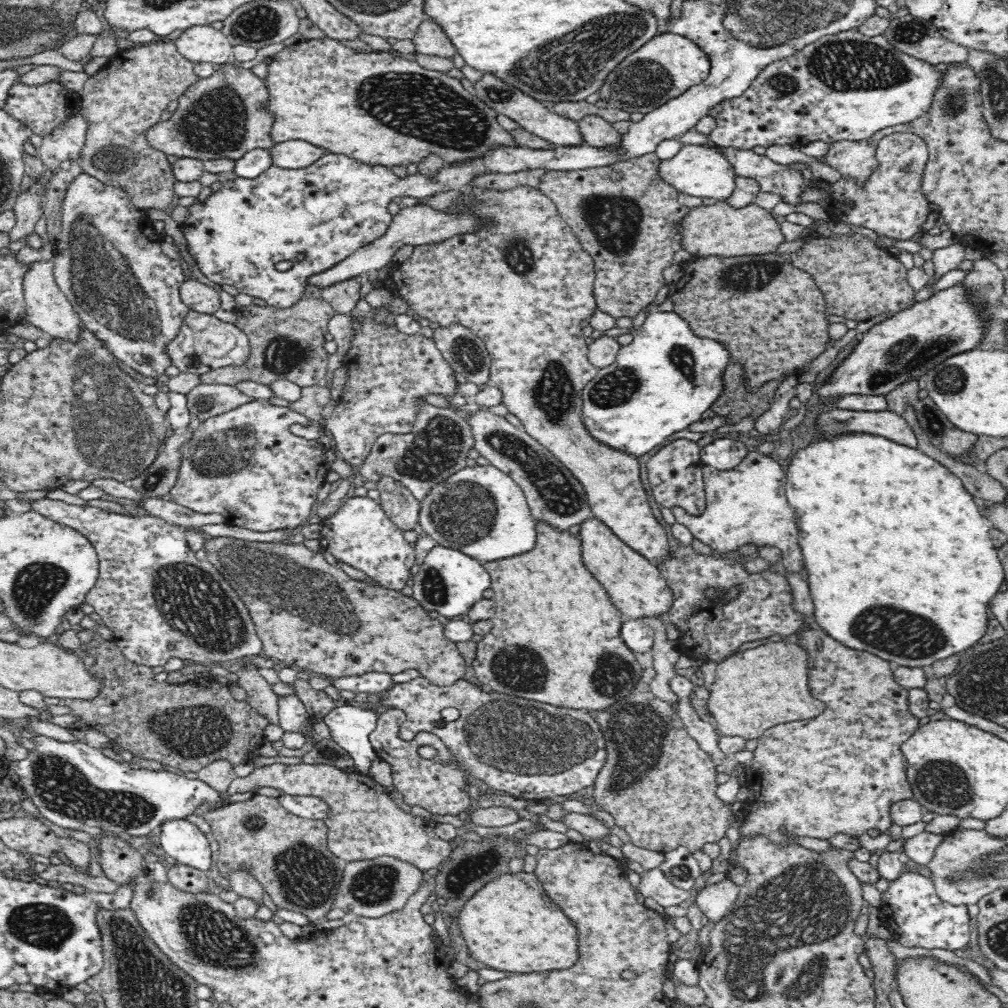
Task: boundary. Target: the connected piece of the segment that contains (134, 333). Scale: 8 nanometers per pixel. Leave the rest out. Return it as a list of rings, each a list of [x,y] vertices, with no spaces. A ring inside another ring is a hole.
[[[84,172],[79,174],[66,189],[61,214],[62,227],[58,239],[56,239],[56,254],[54,254],[52,259],[54,264],[53,276],[56,280],[56,284],[58,284],[58,288],[66,295],[66,298],[73,306],[74,312],[78,313],[84,330],[94,334],[116,359],[122,361],[122,363],[134,369],[136,372],[139,372],[141,376],[144,376],[148,381],[154,382],[160,378],[160,376],[163,376],[168,366],[172,366],[173,362],[167,352],[167,346],[176,339],[176,336],[180,333],[180,327],[186,315],[191,311],[191,308],[182,302],[178,294],[180,286],[189,277],[182,262],[179,259],[173,261],[162,253],[161,236],[154,230],[146,212],[141,211],[134,206],[134,203],[130,202],[129,195],[126,194],[126,191],[114,185],[107,185],[105,182]]]

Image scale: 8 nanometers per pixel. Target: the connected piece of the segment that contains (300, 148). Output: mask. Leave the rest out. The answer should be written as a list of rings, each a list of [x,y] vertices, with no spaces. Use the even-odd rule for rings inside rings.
[[[302,141],[281,142],[270,149],[273,164],[288,169],[306,168],[330,153],[325,148]]]

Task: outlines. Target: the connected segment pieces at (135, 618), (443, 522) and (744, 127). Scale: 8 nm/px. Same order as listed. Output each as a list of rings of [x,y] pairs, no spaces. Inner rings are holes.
[[[47,497],[24,501],[30,504],[30,510],[78,531],[95,548],[99,562],[98,578],[86,593],[85,607],[94,607],[101,622],[112,632],[112,640],[126,661],[152,669],[154,666],[164,666],[172,656],[194,663],[217,664],[225,660],[245,660],[261,652],[262,641],[254,630],[246,605],[208,560],[200,561],[194,557],[188,548],[185,528],[181,525],[136,512],[133,508],[132,515],[125,516],[90,505],[77,506]]]
[[[494,465],[466,466],[430,488],[420,500],[418,523],[440,546],[460,550],[472,558],[497,561],[532,550],[537,523],[522,489]]]
[[[857,29],[828,34],[794,50],[782,60],[770,62],[760,70],[750,88],[736,98],[722,101],[713,113],[716,126],[708,138],[714,145],[740,150],[750,150],[754,146],[768,148],[776,144],[800,147],[814,140],[827,143],[864,140],[882,128],[906,124],[926,114],[940,78],[942,73],[936,72],[931,64],[894,48],[883,35],[867,37]]]

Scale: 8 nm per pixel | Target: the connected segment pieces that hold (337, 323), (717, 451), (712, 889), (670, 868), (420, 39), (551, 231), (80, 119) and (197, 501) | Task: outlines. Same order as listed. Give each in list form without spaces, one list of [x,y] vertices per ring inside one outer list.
[[[335,314],[327,324],[329,333],[334,337],[333,342],[337,345],[337,352],[329,354],[329,369],[325,378],[331,380],[336,368],[343,365],[343,358],[348,353],[354,340],[354,318],[350,314]]]
[[[720,438],[701,448],[700,461],[720,471],[729,471],[742,462],[749,450],[741,441]]]
[[[725,876],[723,880],[699,890],[694,901],[709,920],[716,922],[732,909],[739,895],[739,888],[740,886]]]
[[[686,847],[668,850],[664,855],[664,862],[659,866],[666,878],[674,886],[688,890],[697,884],[702,870],[698,861]]]
[[[429,16],[424,22],[421,22],[412,39],[415,50],[420,54],[452,58],[457,52],[452,41],[448,38],[447,32],[444,32],[444,29]]]
[[[471,186],[462,188],[462,194],[470,196],[474,201],[474,206],[464,203],[454,203],[444,211],[445,214],[468,214],[471,218],[477,218],[479,228],[472,233],[463,233],[452,236],[443,242],[436,242],[426,245],[414,246],[412,255],[401,264],[393,264],[393,271],[384,280],[383,288],[388,289],[392,294],[396,291],[397,296],[404,299],[411,313],[416,313],[420,318],[425,318],[430,322],[437,322],[440,327],[449,327],[450,325],[462,325],[471,331],[476,337],[480,338],[487,347],[487,356],[491,360],[491,369],[489,374],[490,383],[496,385],[503,392],[503,403],[509,412],[515,414],[522,422],[521,426],[542,446],[545,446],[584,487],[587,501],[591,513],[598,521],[606,524],[614,535],[620,541],[641,554],[648,561],[658,566],[662,561],[669,559],[671,550],[668,545],[668,536],[666,530],[658,523],[658,520],[652,515],[650,505],[648,505],[648,496],[646,490],[642,487],[640,480],[640,464],[636,457],[622,450],[604,446],[596,437],[586,430],[583,419],[583,390],[584,387],[596,376],[598,369],[590,363],[587,357],[589,349],[589,340],[586,340],[582,332],[582,322],[588,320],[597,311],[597,302],[593,295],[593,284],[595,281],[596,270],[593,258],[577,240],[572,230],[566,225],[566,222],[559,216],[559,211],[554,203],[538,188],[528,186],[512,186],[508,190],[494,190],[493,188],[484,188],[483,186]]]
[[[76,112],[43,137],[42,144],[37,150],[38,156],[47,168],[54,172],[64,161],[80,160],[87,130],[88,121],[82,113]]]
[[[254,399],[234,410],[201,421],[188,442],[180,446],[180,468],[176,485],[170,489],[169,500],[200,514],[222,514],[230,526],[256,532],[297,528],[307,524],[318,504],[316,495],[325,483],[330,463],[324,462],[324,445],[318,439],[307,440],[290,432],[292,424],[312,424],[304,415],[290,407],[276,406],[268,400]]]

